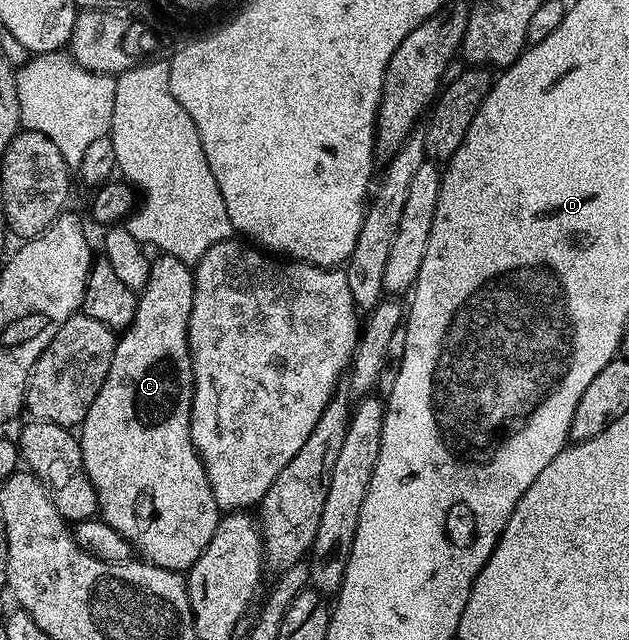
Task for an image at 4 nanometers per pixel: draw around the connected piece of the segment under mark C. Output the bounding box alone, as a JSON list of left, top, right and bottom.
[78,254,220,573]

